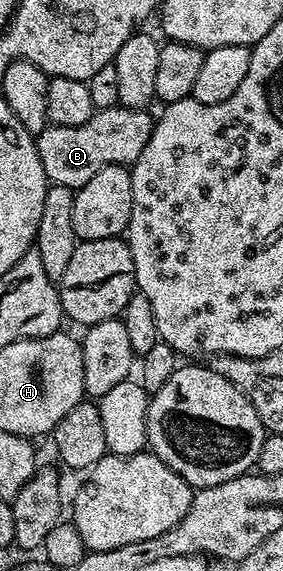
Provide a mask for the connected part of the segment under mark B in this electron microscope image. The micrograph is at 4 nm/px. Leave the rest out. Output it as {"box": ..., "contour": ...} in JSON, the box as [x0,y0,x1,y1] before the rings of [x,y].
{"box":[36,107,155,189],"contour":[[[109,107],[98,111],[84,125],[55,127],[47,125],[36,137],[40,165],[44,165],[47,180],[53,185],[64,185],[71,189],[83,187],[104,165],[130,167],[144,153],[148,137],[152,137],[155,116],[146,109]]]}

